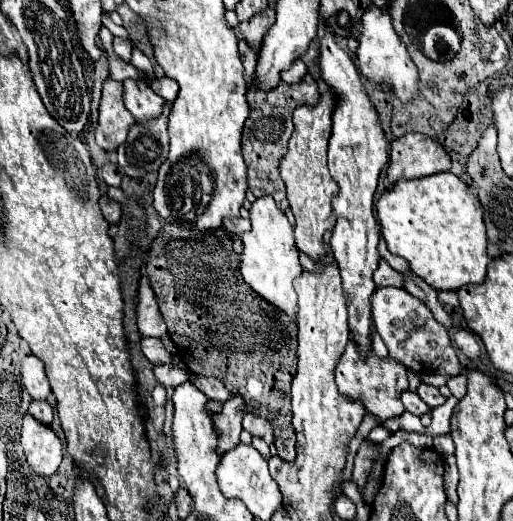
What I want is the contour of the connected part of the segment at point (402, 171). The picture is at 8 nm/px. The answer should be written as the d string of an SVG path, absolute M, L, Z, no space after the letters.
M406 133L392 143L388 161L390 183L396 183L398 179L418 179L448 169L450 155L440 143L422 133Z

